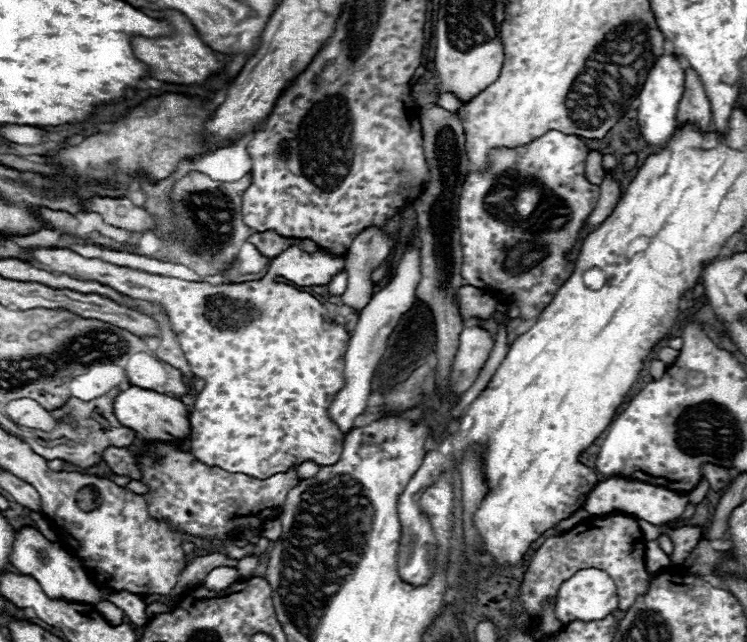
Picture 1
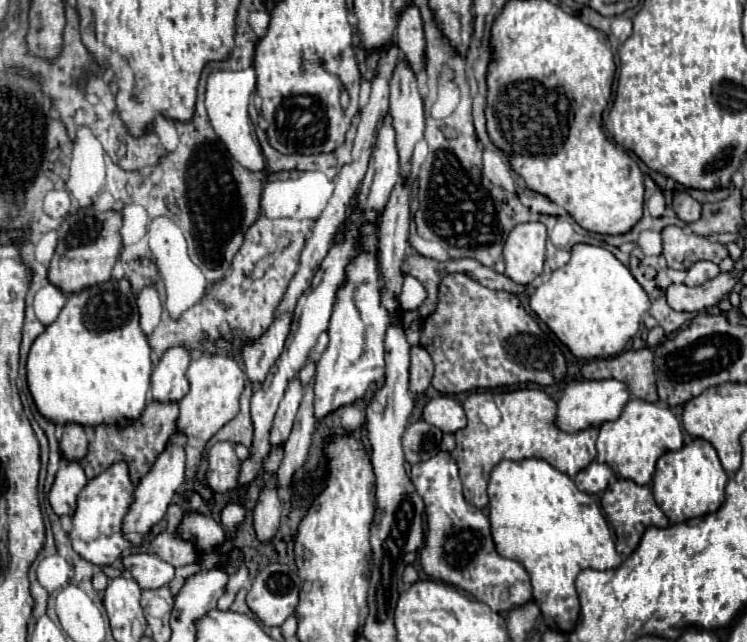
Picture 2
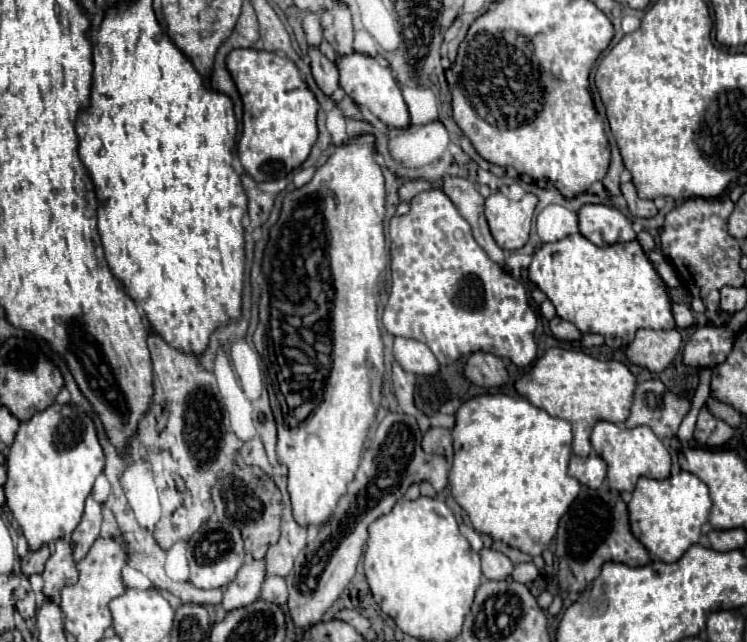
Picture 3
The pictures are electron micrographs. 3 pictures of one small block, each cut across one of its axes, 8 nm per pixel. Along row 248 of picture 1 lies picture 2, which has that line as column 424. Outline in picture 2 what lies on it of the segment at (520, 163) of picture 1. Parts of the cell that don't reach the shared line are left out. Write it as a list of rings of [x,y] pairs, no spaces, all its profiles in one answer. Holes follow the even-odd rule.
[[[438,452],[438,456],[428,462],[412,466],[410,478],[426,506],[428,532],[424,548],[420,550],[424,572],[432,580],[442,580],[462,588],[496,612],[508,612],[528,604],[532,600],[532,584],[526,568],[520,562],[504,558],[496,552],[488,516],[464,500],[458,468],[450,454]]]

